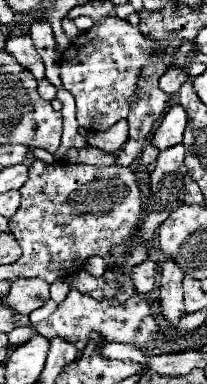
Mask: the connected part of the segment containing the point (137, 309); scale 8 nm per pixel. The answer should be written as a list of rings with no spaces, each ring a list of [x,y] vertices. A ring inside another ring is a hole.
[[[72,288],[68,292],[66,300],[62,304],[58,304],[56,312],[36,326],[36,332],[40,336],[44,336],[48,340],[54,336],[60,336],[64,340],[72,340],[72,344],[76,344],[76,348],[80,352],[88,344],[88,336],[92,330],[96,330],[108,342],[124,342],[124,344],[136,346],[144,352],[154,350],[158,344],[158,338],[160,338],[160,330],[158,330],[158,326],[152,318],[152,312],[150,312],[150,304],[144,300],[142,294],[136,294],[134,298],[130,298],[124,304],[112,304],[112,300],[96,302],[92,296],[82,294],[76,288]]]

